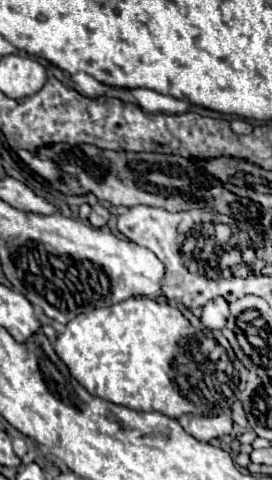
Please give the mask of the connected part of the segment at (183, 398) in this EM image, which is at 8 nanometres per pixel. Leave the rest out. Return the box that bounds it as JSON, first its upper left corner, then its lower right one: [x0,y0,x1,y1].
[54,298,236,418]

